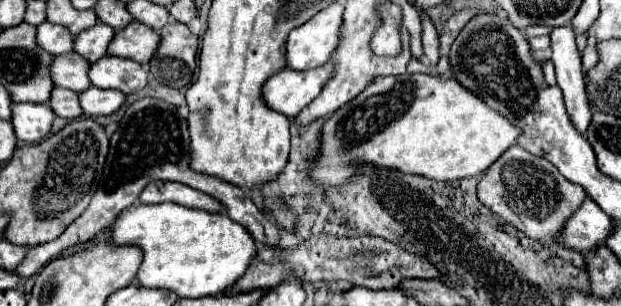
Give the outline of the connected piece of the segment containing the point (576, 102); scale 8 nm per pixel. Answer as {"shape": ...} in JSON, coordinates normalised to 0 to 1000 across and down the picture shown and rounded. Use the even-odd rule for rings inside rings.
{"shape":[[[899,88],[886,108],[886,193],[895,219],[899,284],[908,297],[908,330],[924,415],[940,435],[950,408],[953,363],[944,324],[944,271],[934,225],[937,180],[928,160],[921,88]]]}

